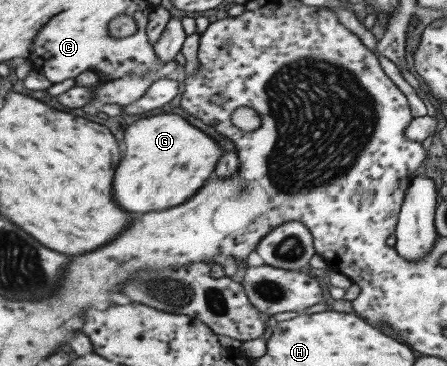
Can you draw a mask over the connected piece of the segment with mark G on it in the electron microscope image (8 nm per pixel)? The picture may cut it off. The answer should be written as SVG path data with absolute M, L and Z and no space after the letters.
M170 112L136 120L124 130L124 155L116 167L114 201L128 213L160 211L184 203L210 177L222 149L186 119Z

